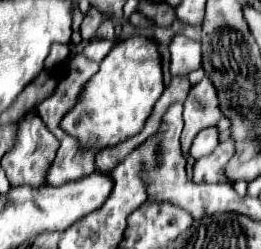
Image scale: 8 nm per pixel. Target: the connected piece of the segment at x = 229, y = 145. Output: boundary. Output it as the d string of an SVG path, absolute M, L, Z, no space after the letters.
M226 139L220 141L220 145L206 157L196 159L194 163L194 181L196 183L226 183L226 185L234 185L228 177L226 177L226 165L230 161L230 157L234 157L236 149L234 149L234 139Z

